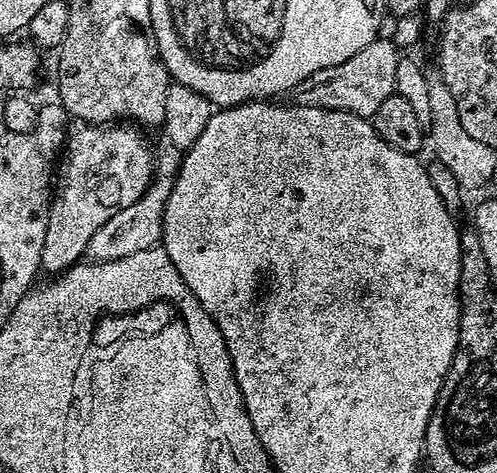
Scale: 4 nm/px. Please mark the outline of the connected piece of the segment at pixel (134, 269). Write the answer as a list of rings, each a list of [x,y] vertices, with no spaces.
[[[157,246],[143,250],[128,257],[116,258],[115,261],[79,262],[73,268],[61,273],[54,283],[54,328],[66,328],[66,336],[72,334],[72,328],[78,330],[90,324],[99,295],[98,283],[103,280],[104,294],[116,294],[116,298],[104,298],[104,302],[116,302],[112,308],[133,309],[134,304],[146,304],[150,296],[170,296],[170,300],[178,300],[182,304],[182,312],[186,312],[186,324],[190,324],[191,332],[199,332],[200,319],[210,319],[210,315],[200,306],[200,302],[188,290],[184,278],[172,266],[172,258],[168,258],[166,249]]]

